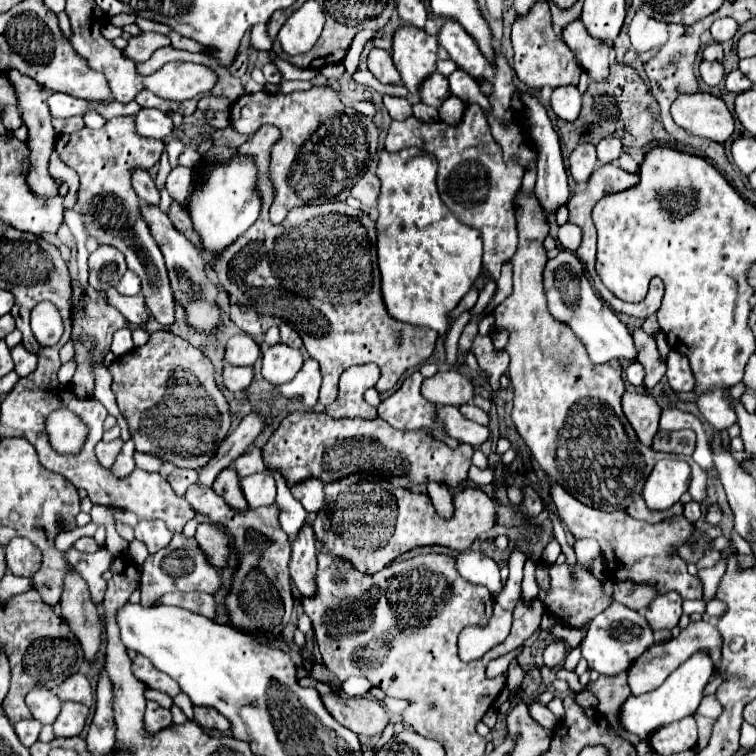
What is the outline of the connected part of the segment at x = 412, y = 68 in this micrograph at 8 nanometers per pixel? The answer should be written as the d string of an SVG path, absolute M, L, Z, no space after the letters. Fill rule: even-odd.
M398 28L394 34L392 60L410 94L418 94L420 84L436 70L438 44L434 36L416 28Z

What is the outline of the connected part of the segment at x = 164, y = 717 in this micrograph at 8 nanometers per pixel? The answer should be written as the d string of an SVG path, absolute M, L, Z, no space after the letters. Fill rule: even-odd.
M148 702L146 714L144 714L144 732L146 736L154 736L162 728L168 728L172 724L170 710L164 710L158 702Z

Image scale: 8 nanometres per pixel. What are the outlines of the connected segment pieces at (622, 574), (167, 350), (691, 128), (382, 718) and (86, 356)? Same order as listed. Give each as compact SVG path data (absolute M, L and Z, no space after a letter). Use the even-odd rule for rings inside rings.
M552 484L550 488L552 500L556 504L560 520L566 528L574 534L576 540L580 538L594 538L600 544L602 558L604 558L604 572L610 582L624 582L630 580L634 584L646 584L656 588L658 594L666 594L670 590L678 592L682 598L700 600L702 598L702 580L698 576L690 576L686 570L686 562L680 556L670 556L670 550L680 546L688 540L688 536L696 530L684 516L672 516L660 524L648 524L634 520L624 510L618 512L602 512L598 508L590 508L570 496L562 486Z
M158 330L152 332L150 340L144 346L134 348L124 356L118 356L108 370L114 378L112 392L116 396L116 404L122 416L128 420L130 434L136 442L138 452L148 452L172 466L194 470L206 466L208 460L212 460L218 446L228 436L230 408L224 394L214 382L212 362L198 348L194 348L184 338L174 336L172 332Z
M706 92L678 96L670 112L680 128L700 138L722 144L734 132L734 118L726 104Z
M310 682L304 686L314 686L318 692L322 692L322 700L328 712L358 736L382 734L382 730L390 722L388 712L374 698L342 698L334 692L332 686L324 682Z
M82 294L80 304L74 306L74 330L72 330L72 342L76 348L76 362L78 362L78 370L76 376L72 378L74 384L74 394L80 398L92 398L94 394L94 378L90 372L90 364L92 362L102 362L102 358L106 356L106 352L110 350L110 342L112 342L112 334L120 328L124 328L128 322L126 318L112 308L102 294L98 298L92 298L90 294Z

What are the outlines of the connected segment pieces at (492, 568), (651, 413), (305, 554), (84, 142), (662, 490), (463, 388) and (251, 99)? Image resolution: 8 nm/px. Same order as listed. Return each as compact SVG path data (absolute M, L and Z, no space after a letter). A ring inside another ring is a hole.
M476 550L452 552L450 556L454 558L454 564L465 580L472 584L486 586L494 597L501 592L503 585L500 568L490 556Z
M626 392L622 400L622 408L628 422L636 430L640 442L646 446L652 446L652 440L658 432L658 420L660 420L660 406L654 400L654 396Z
M312 526L304 528L292 542L290 576L304 598L316 596L316 540Z
M120 116L106 120L100 130L82 128L74 134L62 134L56 142L56 152L60 154L60 160L80 176L76 208L82 214L88 234L98 238L100 244L116 246L126 256L128 268L142 282L142 294L150 314L160 324L172 326L176 302L164 258L158 244L152 240L144 218L140 216L138 196L132 192L128 176L128 168L152 168L160 160L164 144L160 140L144 140L142 136L136 136L136 132L132 132L132 120L132 116Z
M660 460L648 476L642 498L650 510L668 510L690 486L690 466L682 460Z
M442 370L422 382L422 396L436 406L462 406L474 396L472 382L456 370Z
M314 86L312 90L292 94L268 94L266 90L244 94L230 106L230 124L244 136L254 134L264 124L274 124L282 132L280 142L272 148L270 162L272 182L276 188L276 200L270 208L272 224L280 224L294 206L346 200L352 190L352 184L346 182L356 182L378 156L380 132L376 124L344 106L338 94L328 86ZM340 158L344 160L342 168L338 166ZM300 178L304 182L296 184Z

